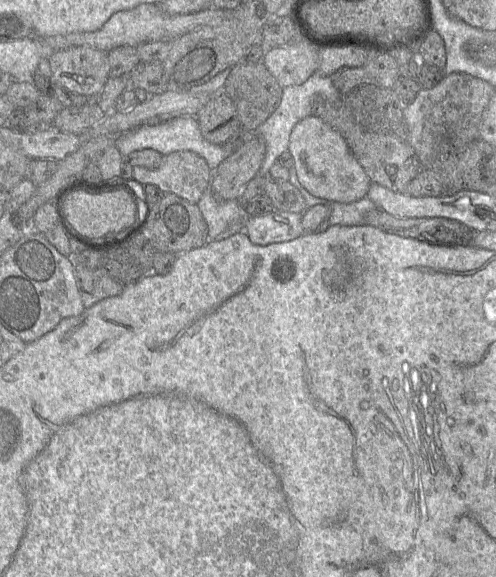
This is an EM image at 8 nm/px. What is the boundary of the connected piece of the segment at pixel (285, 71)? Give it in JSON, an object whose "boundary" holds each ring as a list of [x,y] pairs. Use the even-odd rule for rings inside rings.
{"boundary":[[[300,41],[267,49],[263,64],[281,87],[299,85],[318,71],[320,52]]]}

